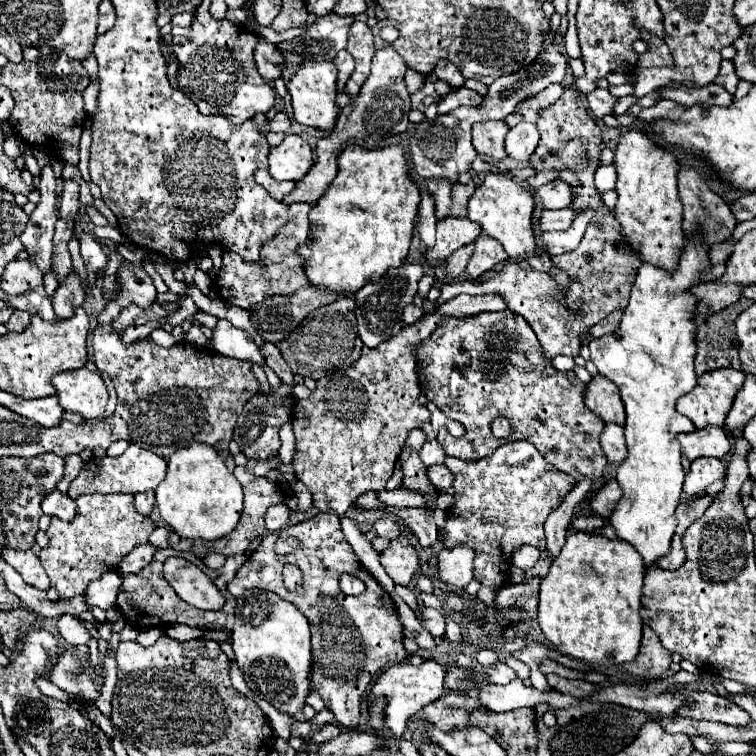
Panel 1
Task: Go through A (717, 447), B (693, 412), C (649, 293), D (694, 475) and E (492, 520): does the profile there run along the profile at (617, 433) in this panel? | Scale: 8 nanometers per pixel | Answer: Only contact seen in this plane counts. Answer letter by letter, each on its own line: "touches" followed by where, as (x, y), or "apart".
A: apart
B: apart
C: touches (625, 446)
D: apart
E: apart

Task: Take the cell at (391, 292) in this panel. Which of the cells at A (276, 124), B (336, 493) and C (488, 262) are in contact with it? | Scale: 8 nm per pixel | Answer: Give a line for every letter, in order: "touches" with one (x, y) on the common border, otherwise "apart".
A: apart
B: touches (382, 342)
C: apart

